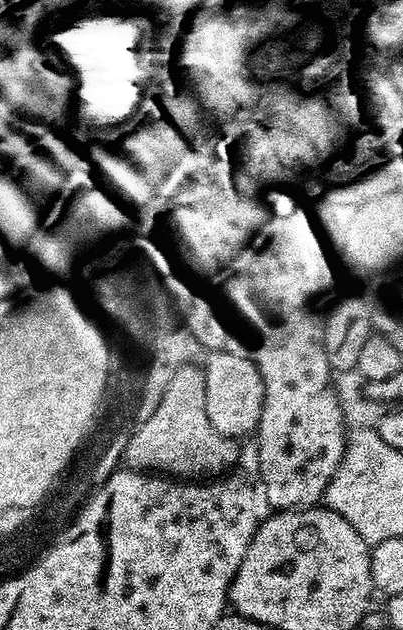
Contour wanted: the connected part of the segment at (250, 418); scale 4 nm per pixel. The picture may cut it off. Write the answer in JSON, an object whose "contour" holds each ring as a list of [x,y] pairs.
{"contour":[[[209,352],[203,360],[207,382],[207,418],[219,434],[230,438],[242,438],[256,429],[263,410],[263,378],[259,370],[247,358],[239,354]]]}

